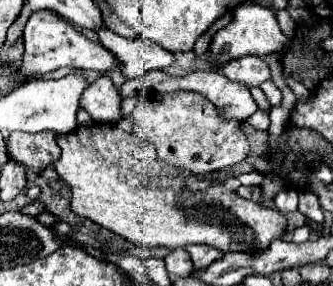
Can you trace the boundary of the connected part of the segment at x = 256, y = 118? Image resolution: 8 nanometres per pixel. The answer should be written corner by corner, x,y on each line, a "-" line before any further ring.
258,109
258,111
248,119
248,123
250,123
254,129
258,129
258,131
268,131
268,127
270,127
270,109
266,109
266,111

